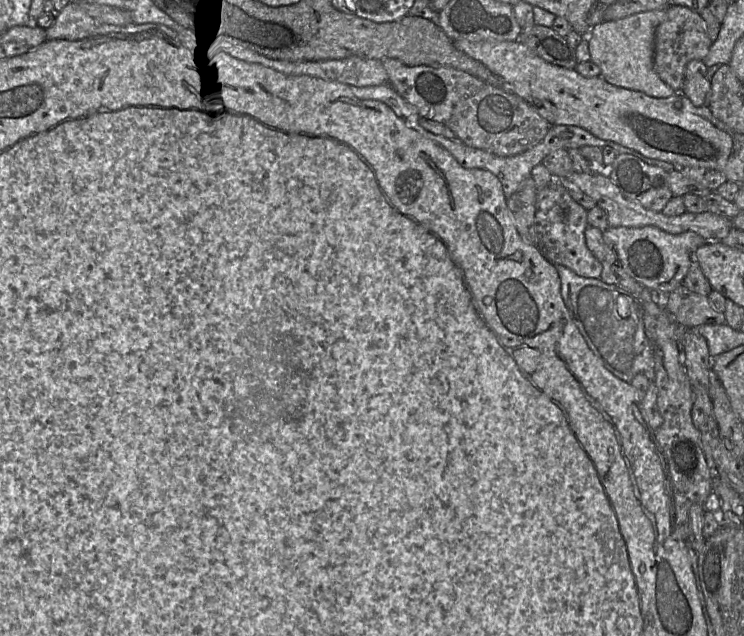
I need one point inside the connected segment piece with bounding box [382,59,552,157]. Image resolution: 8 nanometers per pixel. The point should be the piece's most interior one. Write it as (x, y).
(492, 118)

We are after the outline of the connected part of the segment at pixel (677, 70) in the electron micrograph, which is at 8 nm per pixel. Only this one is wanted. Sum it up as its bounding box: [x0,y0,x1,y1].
[654,6,713,92]

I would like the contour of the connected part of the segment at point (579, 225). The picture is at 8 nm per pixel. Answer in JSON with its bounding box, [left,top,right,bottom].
[535,175,602,278]

